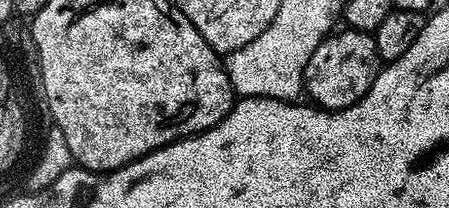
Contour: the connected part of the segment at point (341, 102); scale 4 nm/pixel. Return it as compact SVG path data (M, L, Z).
M339 30L329 34L310 54L310 62L304 71L304 92L313 105L337 112L339 108L354 106L370 90L379 74L382 61L376 53L375 35L355 30Z

